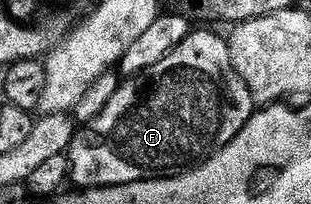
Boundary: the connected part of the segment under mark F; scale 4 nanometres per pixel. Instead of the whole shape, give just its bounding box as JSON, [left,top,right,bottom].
[70,30,257,188]

